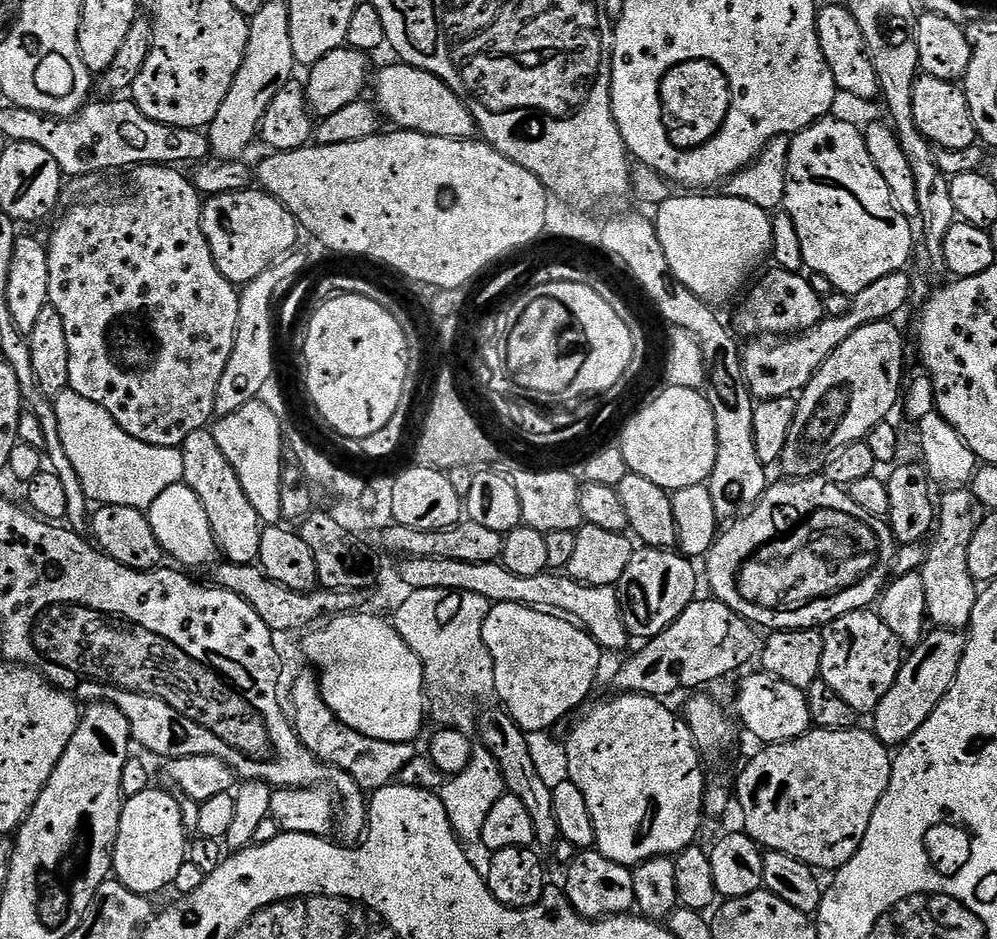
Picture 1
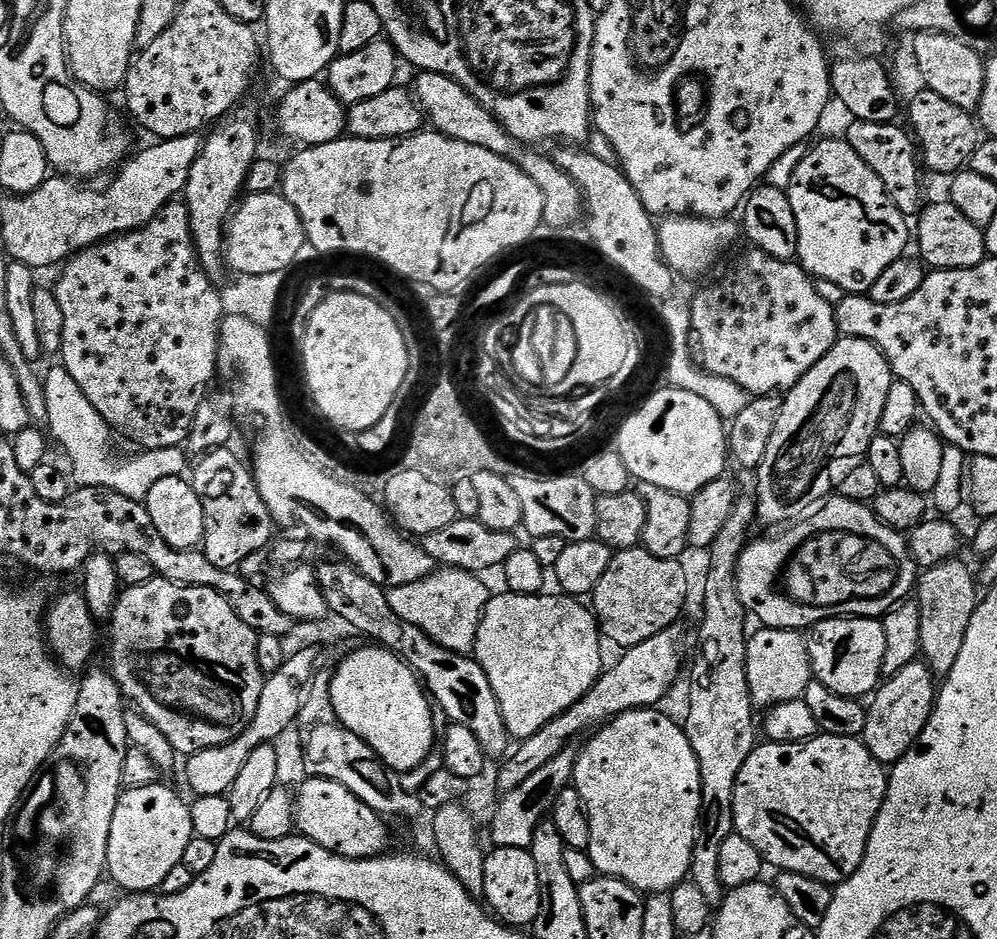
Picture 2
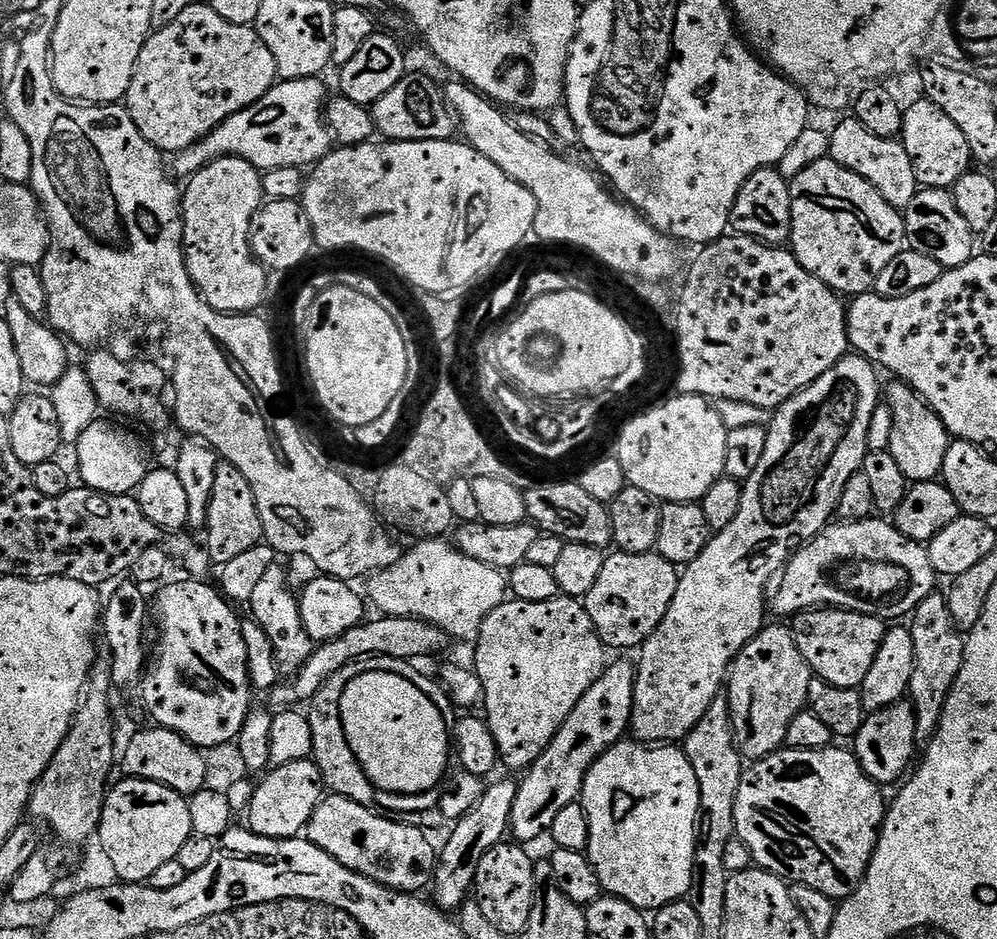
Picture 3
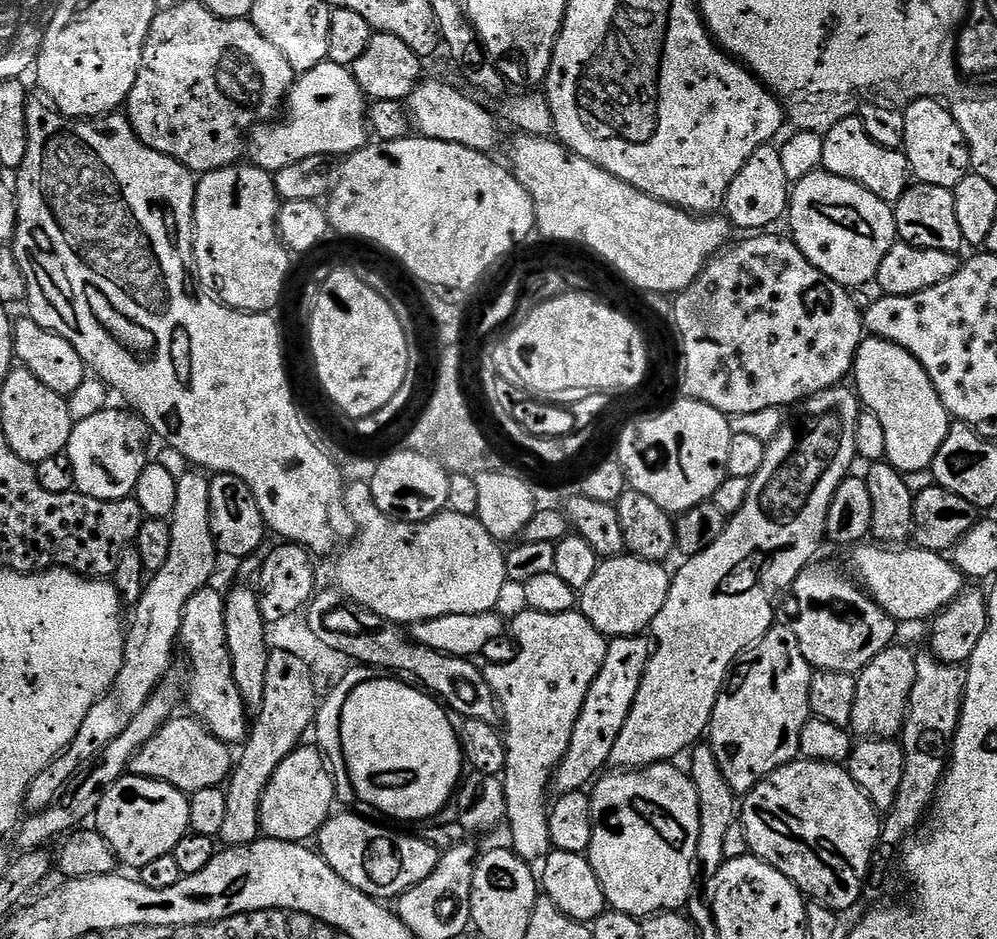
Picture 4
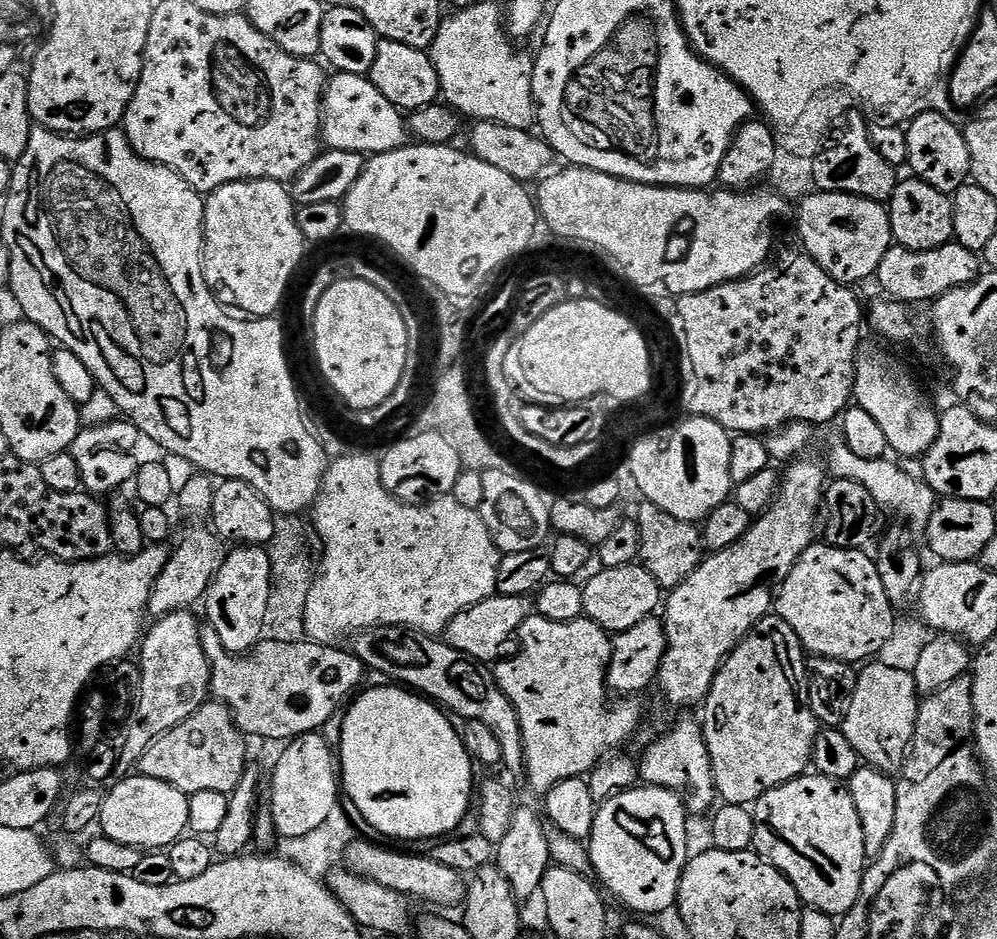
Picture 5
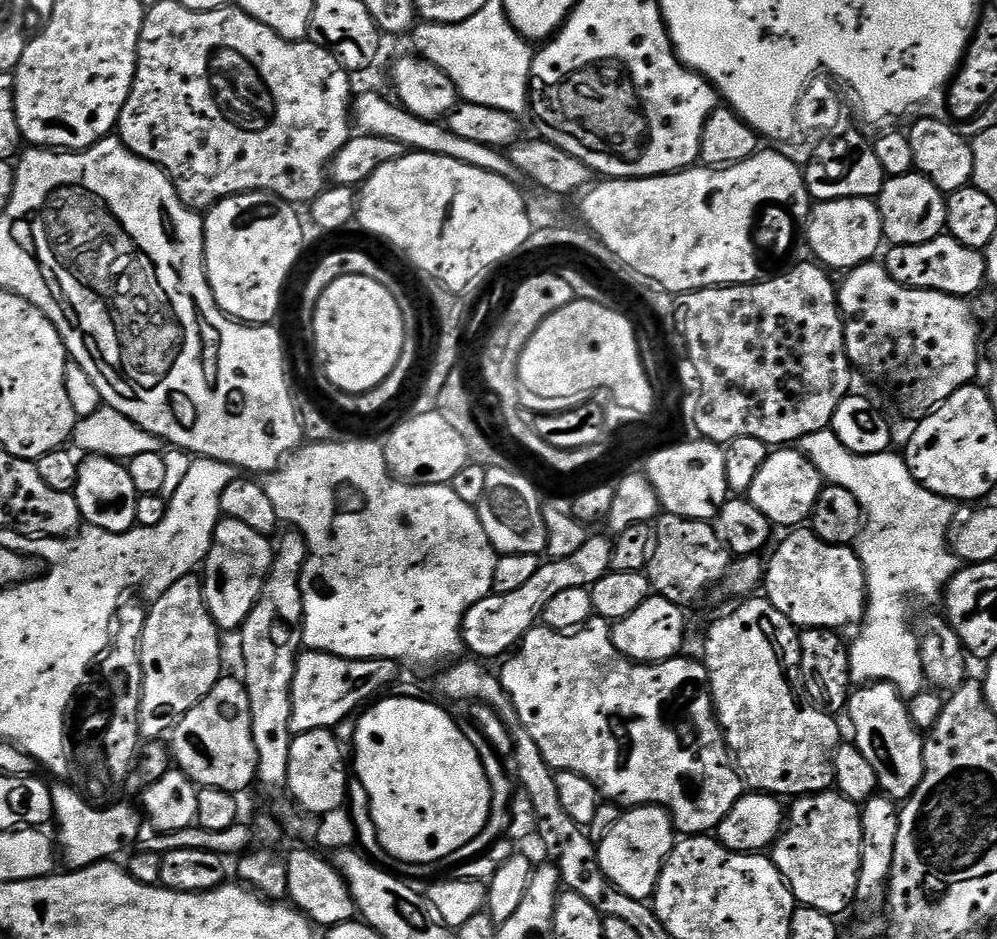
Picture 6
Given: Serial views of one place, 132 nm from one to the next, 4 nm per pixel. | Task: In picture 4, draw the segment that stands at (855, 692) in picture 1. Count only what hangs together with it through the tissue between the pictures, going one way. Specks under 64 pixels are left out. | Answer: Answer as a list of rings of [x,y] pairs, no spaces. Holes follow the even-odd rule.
[[[820,563],[805,568],[792,583],[790,595],[796,599],[796,621],[791,621],[790,626],[813,669],[859,674],[895,641],[892,639],[896,636],[897,621],[884,613],[855,579]]]

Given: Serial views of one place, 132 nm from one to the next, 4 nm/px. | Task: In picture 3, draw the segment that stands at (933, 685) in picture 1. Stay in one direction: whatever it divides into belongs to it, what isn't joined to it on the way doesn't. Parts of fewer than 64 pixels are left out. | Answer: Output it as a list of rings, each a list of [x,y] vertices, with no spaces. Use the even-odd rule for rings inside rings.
[[[903,699],[877,712],[867,713],[862,730],[858,730],[854,737],[854,744],[854,751],[862,770],[875,784],[887,786],[903,781],[909,775],[918,756],[916,719],[911,703]]]

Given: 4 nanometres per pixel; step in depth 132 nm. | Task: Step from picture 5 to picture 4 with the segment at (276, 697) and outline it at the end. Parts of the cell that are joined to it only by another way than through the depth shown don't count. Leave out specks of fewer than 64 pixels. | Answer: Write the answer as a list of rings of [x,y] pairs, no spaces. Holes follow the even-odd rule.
[[[212,586],[203,588],[201,592],[194,594],[194,598],[190,598],[190,602],[186,602],[180,627],[179,643],[182,645],[182,652],[184,648],[189,662],[192,663],[192,673],[188,676],[187,711],[223,744],[240,746],[249,736],[250,716],[234,682],[232,659],[226,642],[225,597],[219,596],[214,589]]]

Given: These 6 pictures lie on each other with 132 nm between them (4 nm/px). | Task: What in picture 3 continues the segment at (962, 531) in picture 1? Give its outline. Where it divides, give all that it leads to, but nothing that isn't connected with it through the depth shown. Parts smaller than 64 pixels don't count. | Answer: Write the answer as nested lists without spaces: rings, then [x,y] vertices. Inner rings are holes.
[[[940,590],[932,592],[911,613],[910,627],[914,638],[914,674],[910,674],[907,699],[914,710],[917,741],[927,742],[936,733],[950,690],[962,670],[965,637],[951,617],[947,595]]]

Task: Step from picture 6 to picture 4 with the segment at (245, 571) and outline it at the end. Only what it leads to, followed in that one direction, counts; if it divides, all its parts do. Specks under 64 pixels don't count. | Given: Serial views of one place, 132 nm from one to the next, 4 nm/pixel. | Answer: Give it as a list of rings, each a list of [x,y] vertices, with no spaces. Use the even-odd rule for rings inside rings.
[[[236,588],[227,593],[224,602],[224,621],[226,622],[226,642],[232,659],[234,682],[238,686],[238,694],[242,694],[242,702],[249,713],[256,714],[262,710],[263,694],[265,693],[266,664],[270,649],[267,646],[267,630],[262,611],[259,610],[259,598],[255,591],[248,588]]]

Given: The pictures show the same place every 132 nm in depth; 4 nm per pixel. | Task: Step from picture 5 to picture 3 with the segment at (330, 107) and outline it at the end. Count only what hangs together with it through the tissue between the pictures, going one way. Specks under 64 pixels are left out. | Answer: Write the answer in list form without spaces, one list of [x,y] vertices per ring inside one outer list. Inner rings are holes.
[[[311,76],[273,84],[269,92],[258,98],[258,102],[246,106],[246,110],[238,110],[238,114],[230,114],[230,118],[210,130],[206,138],[175,153],[175,175],[190,178],[210,162],[227,156],[242,158],[260,169],[261,173],[278,170],[282,166],[304,170],[319,164],[320,159],[334,148],[332,132],[324,121],[324,105],[330,96],[322,81],[320,76]]]

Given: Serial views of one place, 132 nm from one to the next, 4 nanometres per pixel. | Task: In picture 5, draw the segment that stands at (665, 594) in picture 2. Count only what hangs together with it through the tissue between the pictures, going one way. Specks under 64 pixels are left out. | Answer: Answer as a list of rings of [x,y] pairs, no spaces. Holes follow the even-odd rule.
[[[639,563],[600,568],[588,581],[583,581],[582,587],[584,616],[609,634],[625,632],[630,630],[630,626],[638,626],[638,622],[653,615],[662,604],[662,589],[659,582]]]

